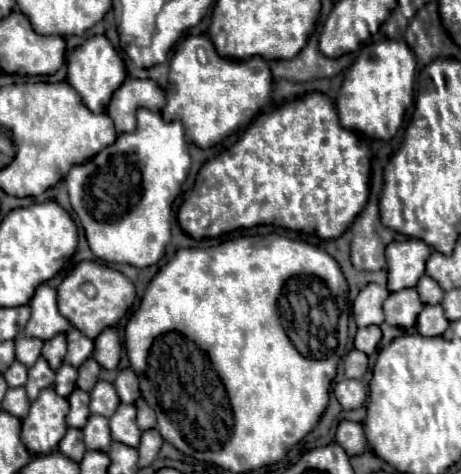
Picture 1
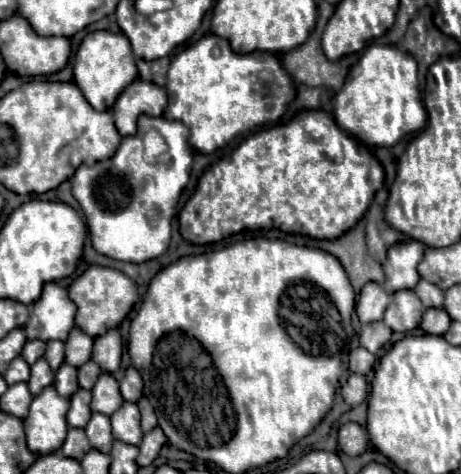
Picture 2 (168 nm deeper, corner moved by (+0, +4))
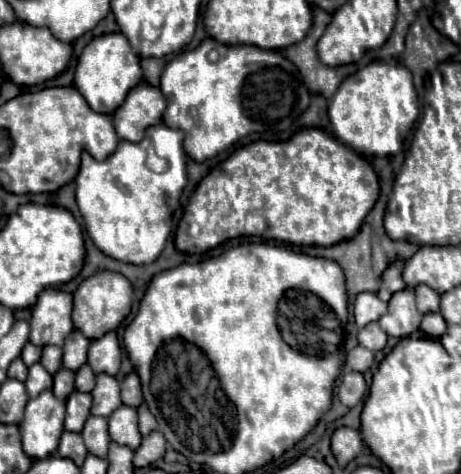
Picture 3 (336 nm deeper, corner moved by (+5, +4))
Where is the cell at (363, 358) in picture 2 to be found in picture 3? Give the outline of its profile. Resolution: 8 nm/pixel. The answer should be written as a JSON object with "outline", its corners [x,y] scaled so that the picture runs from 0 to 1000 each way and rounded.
{"outline":[[[770,730],[748,759],[748,772],[770,785],[792,785],[809,768],[809,743],[792,738],[787,730]]]}

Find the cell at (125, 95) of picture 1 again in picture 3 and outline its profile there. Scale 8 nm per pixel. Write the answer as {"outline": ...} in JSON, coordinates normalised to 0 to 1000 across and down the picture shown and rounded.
{"outline":[[[306,173],[280,190],[271,215],[245,236],[245,266],[262,295],[302,300],[315,270],[349,257],[358,236],[358,207],[345,186]]]}

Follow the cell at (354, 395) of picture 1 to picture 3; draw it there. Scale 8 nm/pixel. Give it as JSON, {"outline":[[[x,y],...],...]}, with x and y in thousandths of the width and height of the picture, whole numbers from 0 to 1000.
{"outline":[[[748,785],[744,789],[744,802],[740,802],[740,814],[735,814],[735,844],[766,861],[792,831],[796,823],[796,810],[787,802],[787,789],[774,789],[774,785]]]}

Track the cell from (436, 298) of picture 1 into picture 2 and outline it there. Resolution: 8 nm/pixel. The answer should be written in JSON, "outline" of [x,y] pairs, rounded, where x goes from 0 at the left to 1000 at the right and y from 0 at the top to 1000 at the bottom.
{"outline":[[[911,591],[907,603],[898,608],[898,616],[907,620],[907,629],[915,633],[920,650],[959,650],[959,637],[963,637],[963,616],[941,603],[937,595],[924,595],[924,591]]]}

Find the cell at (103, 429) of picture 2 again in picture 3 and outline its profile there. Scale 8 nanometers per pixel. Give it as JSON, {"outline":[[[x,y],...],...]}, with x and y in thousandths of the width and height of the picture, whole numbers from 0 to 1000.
{"outline":[[[193,878],[180,911],[176,911],[184,941],[197,958],[210,958],[215,966],[232,962],[232,941],[236,941],[236,911],[232,911],[232,882],[210,882]]]}

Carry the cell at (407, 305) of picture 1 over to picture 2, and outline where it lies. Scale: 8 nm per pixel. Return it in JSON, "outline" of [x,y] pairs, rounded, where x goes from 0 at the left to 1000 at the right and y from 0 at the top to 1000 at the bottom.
{"outline":[[[868,612],[863,620],[855,620],[846,637],[833,662],[833,679],[855,700],[889,700],[902,688],[911,688],[915,662],[920,662],[920,646],[915,637],[907,637],[898,612]]]}

